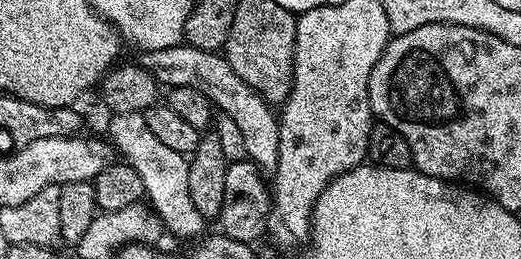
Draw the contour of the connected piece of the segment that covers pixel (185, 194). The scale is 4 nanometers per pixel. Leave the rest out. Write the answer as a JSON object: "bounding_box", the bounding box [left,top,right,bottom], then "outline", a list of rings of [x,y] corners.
{"bounding_box":[107,113,206,240],"outline":[[[143,113],[112,115],[109,120],[107,138],[119,154],[120,151],[124,154],[121,155],[123,162],[132,166],[142,177],[147,202],[159,216],[165,232],[169,236],[177,235],[180,239],[199,240],[205,234],[206,220],[202,213],[198,213],[198,208],[190,198],[188,159],[182,153],[174,153],[174,149],[162,145],[162,141],[154,137],[154,132],[146,126]]]}

